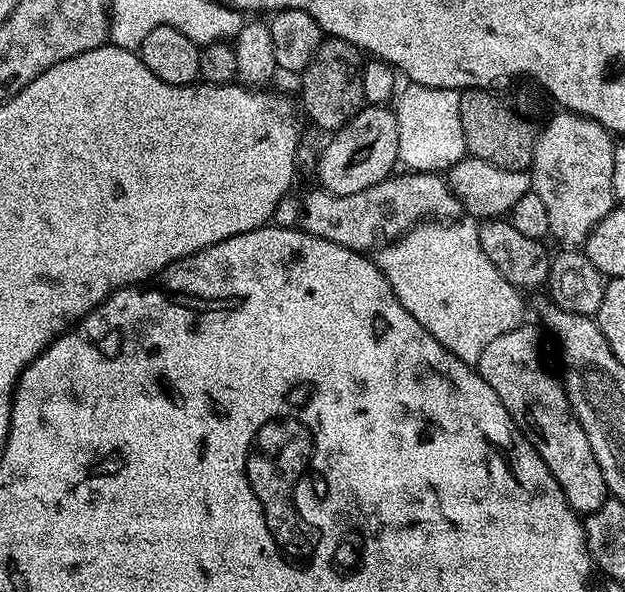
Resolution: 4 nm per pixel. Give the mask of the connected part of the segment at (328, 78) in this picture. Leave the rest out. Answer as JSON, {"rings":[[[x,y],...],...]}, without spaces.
{"rings":[[[323,38],[320,49],[312,57],[312,61],[300,73],[302,79],[302,107],[306,115],[325,133],[339,131],[356,113],[360,113],[366,103],[364,97],[364,81],[362,68],[363,52],[343,39]]]}

